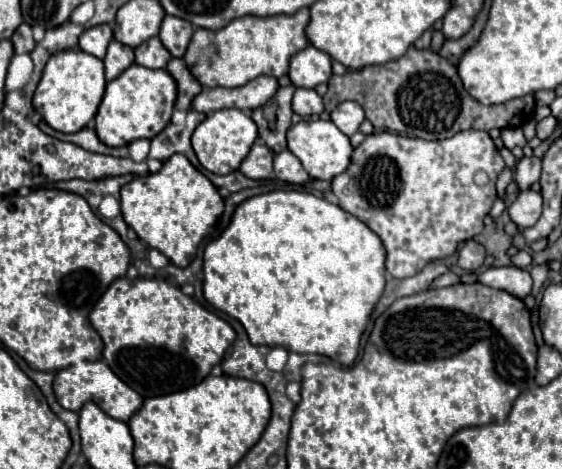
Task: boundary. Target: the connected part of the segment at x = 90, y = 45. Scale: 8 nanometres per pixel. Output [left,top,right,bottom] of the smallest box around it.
[79,24,113,58]

